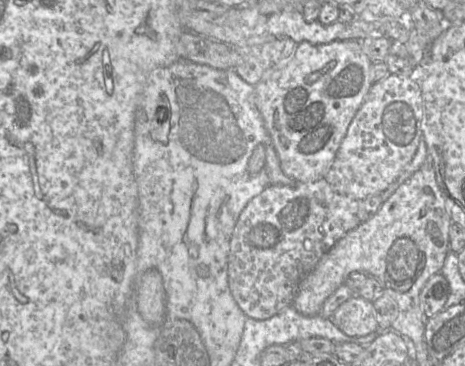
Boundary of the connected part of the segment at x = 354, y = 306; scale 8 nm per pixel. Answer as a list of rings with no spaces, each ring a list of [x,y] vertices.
[[[358,295],[341,304],[330,319],[350,337],[366,336],[379,329],[372,301]]]

